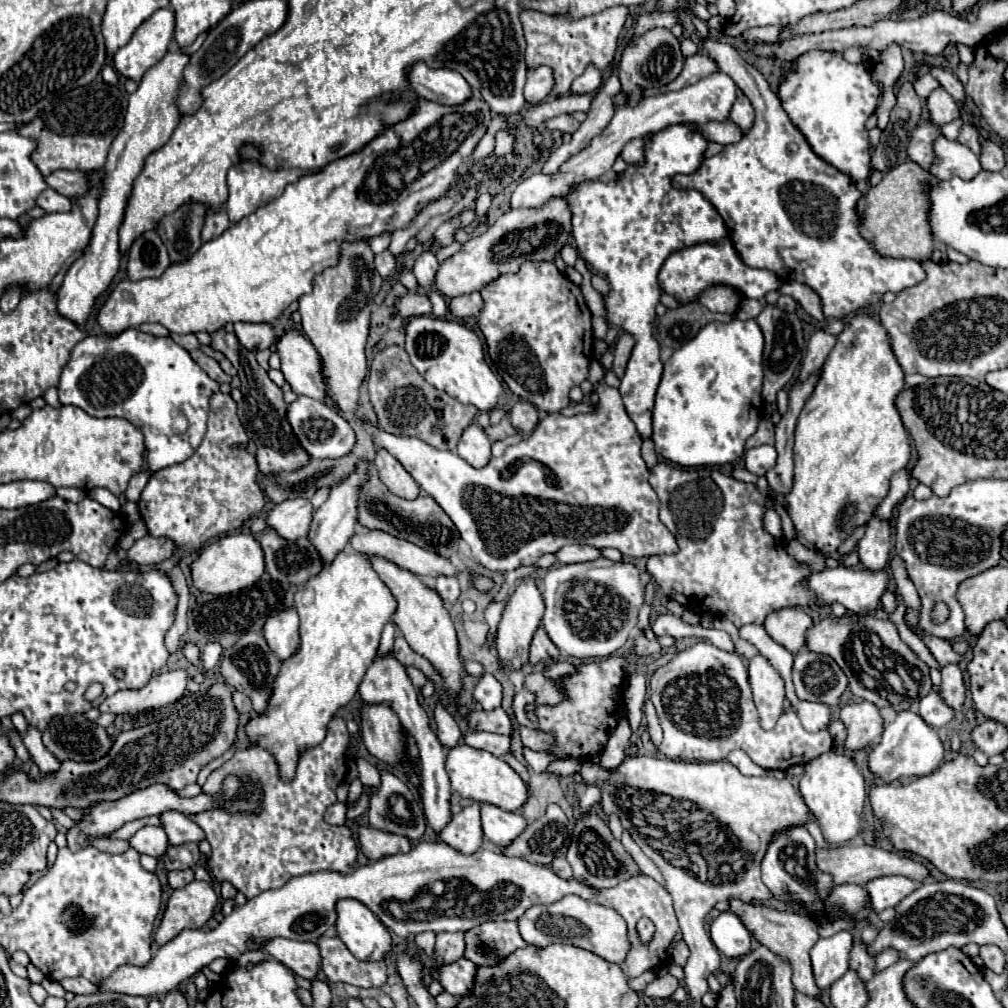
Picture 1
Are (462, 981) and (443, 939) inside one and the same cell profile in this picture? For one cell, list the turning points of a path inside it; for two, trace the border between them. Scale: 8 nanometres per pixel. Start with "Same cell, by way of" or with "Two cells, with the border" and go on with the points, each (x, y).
Two cells, with the border (437, 970), (440, 969), (442, 966), (449, 966), (451, 963), (456, 963), (459, 959), (461, 959), (461, 957), (463, 957)

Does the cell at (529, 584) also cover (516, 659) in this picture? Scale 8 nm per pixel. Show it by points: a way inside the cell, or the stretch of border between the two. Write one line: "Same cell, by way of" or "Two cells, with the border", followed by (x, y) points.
Same cell, by way of (512, 652)

